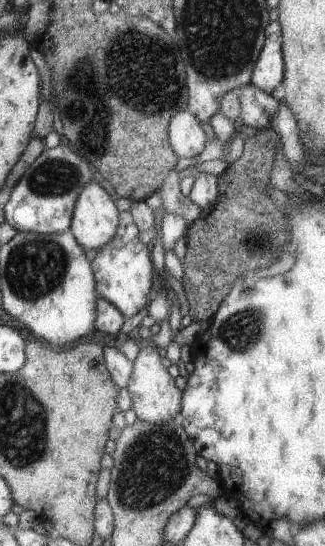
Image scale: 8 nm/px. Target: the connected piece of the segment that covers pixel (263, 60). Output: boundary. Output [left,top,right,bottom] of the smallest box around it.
[250,21,284,95]

